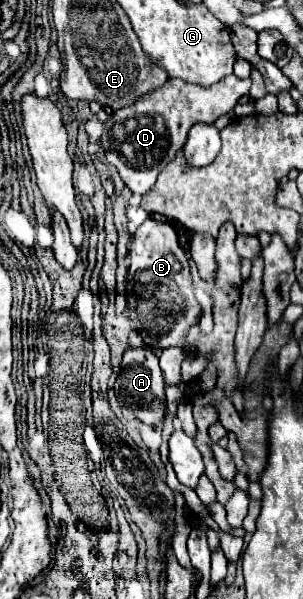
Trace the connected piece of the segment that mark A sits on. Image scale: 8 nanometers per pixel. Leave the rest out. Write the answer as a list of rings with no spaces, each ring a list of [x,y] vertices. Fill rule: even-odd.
[[[129,348],[123,354],[123,362],[121,362],[121,372],[115,380],[115,394],[117,400],[123,408],[133,410],[133,414],[149,426],[157,426],[157,422],[161,422],[165,418],[167,412],[167,400],[165,400],[165,380],[163,380],[163,372],[159,368],[159,360],[157,356],[147,350],[147,348]]]

